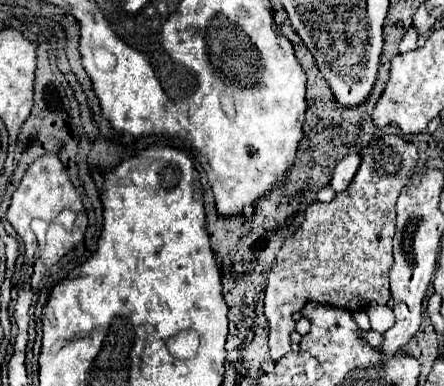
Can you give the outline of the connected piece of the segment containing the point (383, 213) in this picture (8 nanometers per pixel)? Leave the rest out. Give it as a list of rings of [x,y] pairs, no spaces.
[[[384,135],[380,137],[376,143],[370,143],[366,145],[362,151],[360,151],[360,157],[362,157],[362,163],[360,163],[360,169],[358,173],[354,175],[354,181],[348,185],[346,191],[338,193],[336,199],[332,203],[314,203],[306,209],[306,219],[302,223],[302,227],[294,233],[294,237],[288,237],[286,243],[282,245],[278,257],[276,257],[276,265],[272,267],[270,275],[268,275],[268,285],[266,285],[266,297],[264,297],[264,313],[268,317],[268,323],[270,323],[270,357],[274,361],[278,361],[280,357],[284,357],[288,351],[290,351],[290,333],[294,331],[294,313],[302,311],[306,307],[306,303],[314,301],[314,303],[320,303],[320,305],[332,305],[332,307],[340,307],[340,309],[346,309],[346,311],[358,311],[358,309],[364,309],[368,303],[376,301],[376,303],[382,303],[386,305],[388,299],[390,299],[390,285],[388,285],[388,273],[390,273],[390,265],[392,265],[392,237],[394,237],[394,223],[396,223],[396,213],[394,213],[394,205],[396,205],[396,197],[400,193],[400,189],[408,183],[410,175],[414,175],[414,169],[418,165],[418,147],[410,141],[404,141],[402,137],[398,135]]]

